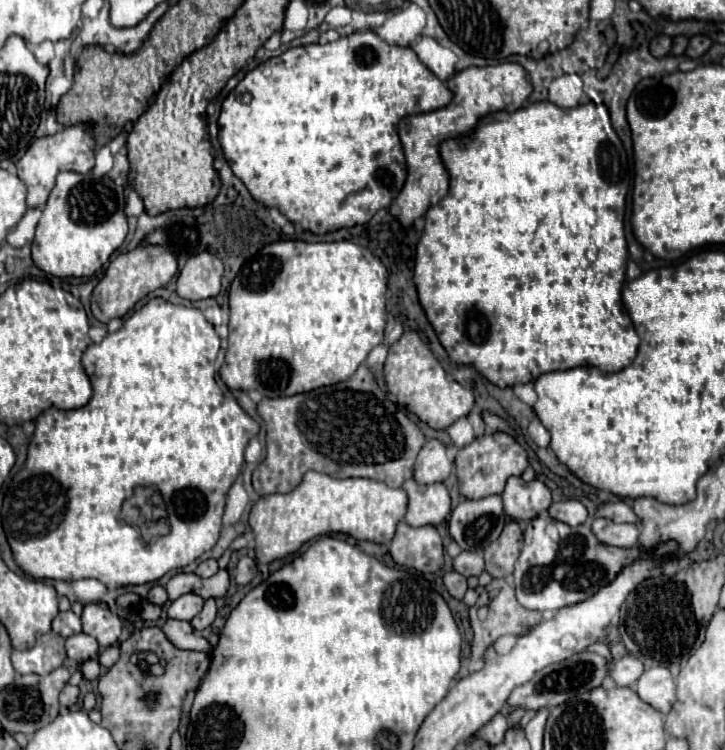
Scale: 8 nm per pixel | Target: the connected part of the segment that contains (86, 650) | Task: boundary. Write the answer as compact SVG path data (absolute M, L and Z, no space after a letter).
M73 634L65 640L65 648L67 648L67 656L75 662L85 662L89 658L95 658L99 654L99 644L93 636L89 634Z

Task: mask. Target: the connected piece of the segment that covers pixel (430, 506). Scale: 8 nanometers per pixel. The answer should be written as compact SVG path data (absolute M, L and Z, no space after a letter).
M413 478L403 484L405 492L409 494L409 508L405 514L405 522L413 528L427 526L427 524L441 524L447 520L451 512L451 496L445 484L417 484Z

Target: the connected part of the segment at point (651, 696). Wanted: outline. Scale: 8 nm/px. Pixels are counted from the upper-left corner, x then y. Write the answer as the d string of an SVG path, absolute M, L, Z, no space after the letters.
M665 666L649 668L637 680L637 694L655 710L667 714L675 702L675 678Z

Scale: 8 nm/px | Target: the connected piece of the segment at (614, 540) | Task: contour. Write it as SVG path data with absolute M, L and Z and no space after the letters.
M595 518L593 532L601 542L609 546L631 548L639 542L639 528L635 524L617 524L609 518Z

